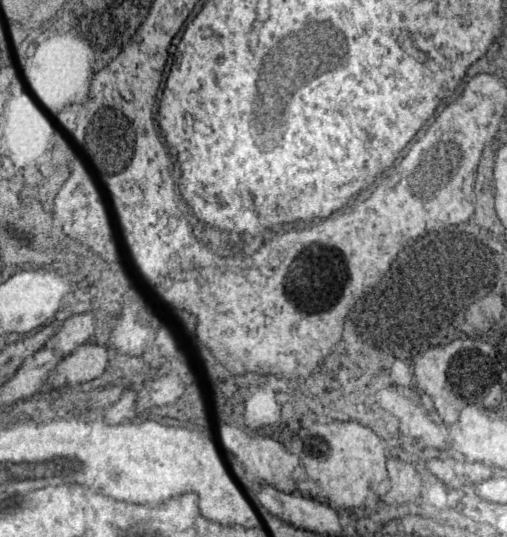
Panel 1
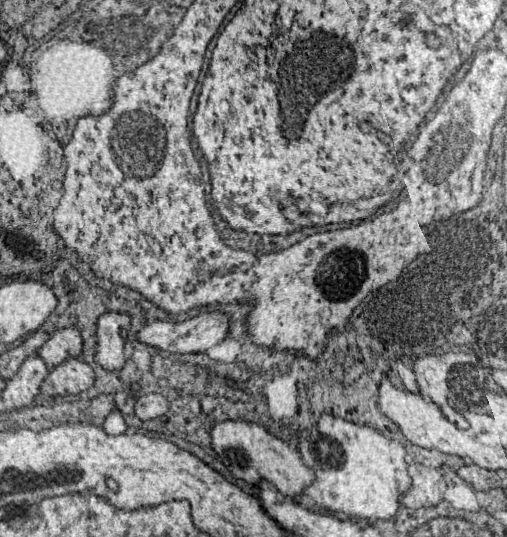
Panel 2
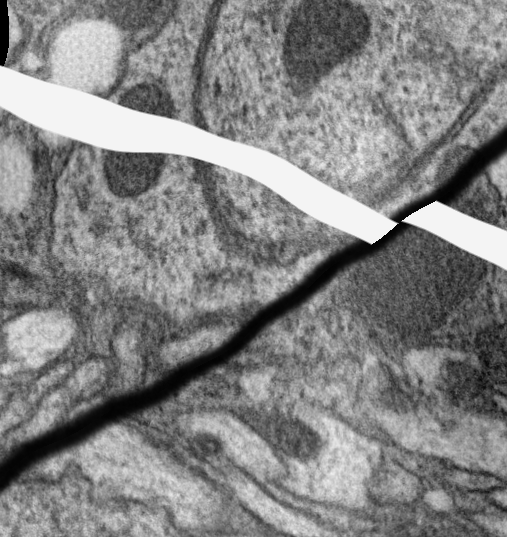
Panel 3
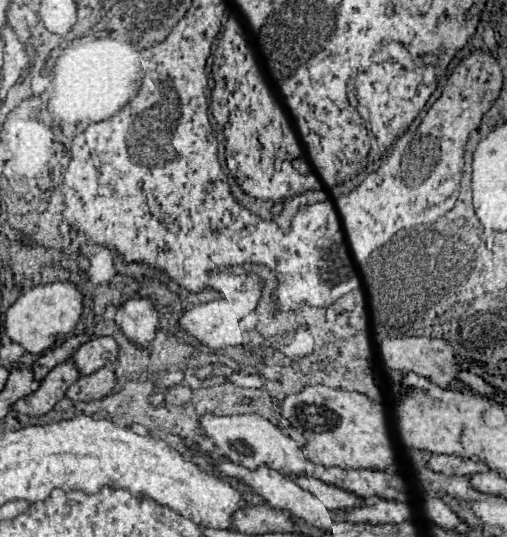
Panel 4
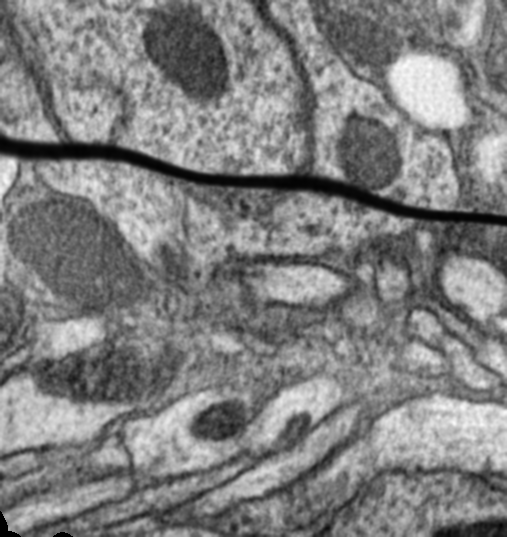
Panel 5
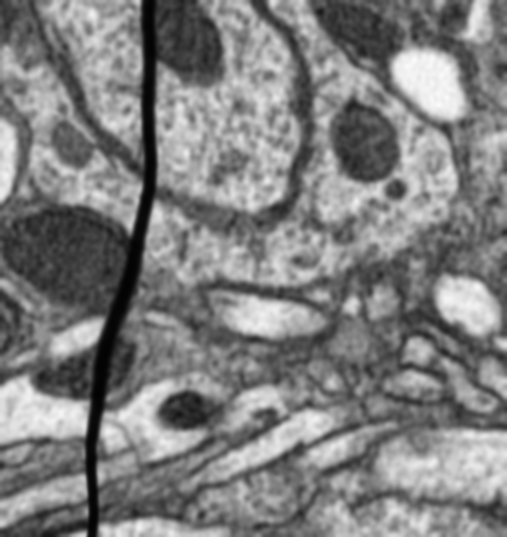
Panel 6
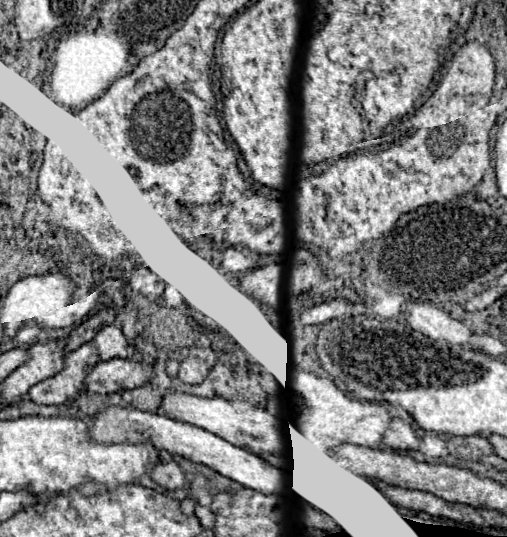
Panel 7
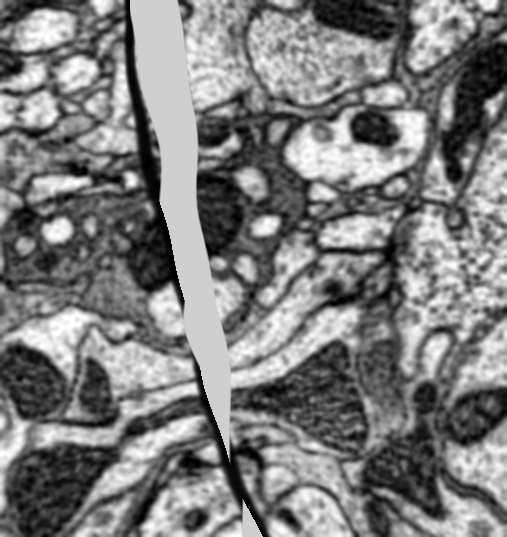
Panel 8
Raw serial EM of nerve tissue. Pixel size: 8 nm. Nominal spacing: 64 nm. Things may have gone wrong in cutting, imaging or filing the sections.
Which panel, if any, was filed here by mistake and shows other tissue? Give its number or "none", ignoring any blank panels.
8

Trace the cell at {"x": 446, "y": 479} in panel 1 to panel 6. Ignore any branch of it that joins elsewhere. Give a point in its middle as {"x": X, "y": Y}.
{"x": 14, "y": 456}

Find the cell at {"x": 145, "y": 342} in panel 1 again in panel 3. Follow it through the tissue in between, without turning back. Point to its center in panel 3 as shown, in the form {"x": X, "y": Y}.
{"x": 127, "y": 347}

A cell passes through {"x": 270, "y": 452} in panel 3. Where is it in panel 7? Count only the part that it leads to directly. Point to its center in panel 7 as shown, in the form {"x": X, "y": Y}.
{"x": 258, "y": 432}

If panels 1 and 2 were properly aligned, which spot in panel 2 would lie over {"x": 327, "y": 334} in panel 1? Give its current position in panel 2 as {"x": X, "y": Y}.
{"x": 343, "y": 323}

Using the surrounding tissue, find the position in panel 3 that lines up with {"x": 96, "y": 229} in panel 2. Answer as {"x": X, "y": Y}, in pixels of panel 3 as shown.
{"x": 92, "y": 258}

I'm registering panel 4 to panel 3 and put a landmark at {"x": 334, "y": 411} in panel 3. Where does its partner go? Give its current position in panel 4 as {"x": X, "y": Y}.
{"x": 357, "y": 393}

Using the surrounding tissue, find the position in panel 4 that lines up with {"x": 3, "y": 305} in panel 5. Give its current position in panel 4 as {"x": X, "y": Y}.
{"x": 476, "y": 326}

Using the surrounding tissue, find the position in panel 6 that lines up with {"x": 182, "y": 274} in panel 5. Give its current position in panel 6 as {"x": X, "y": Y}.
{"x": 146, "y": 269}

